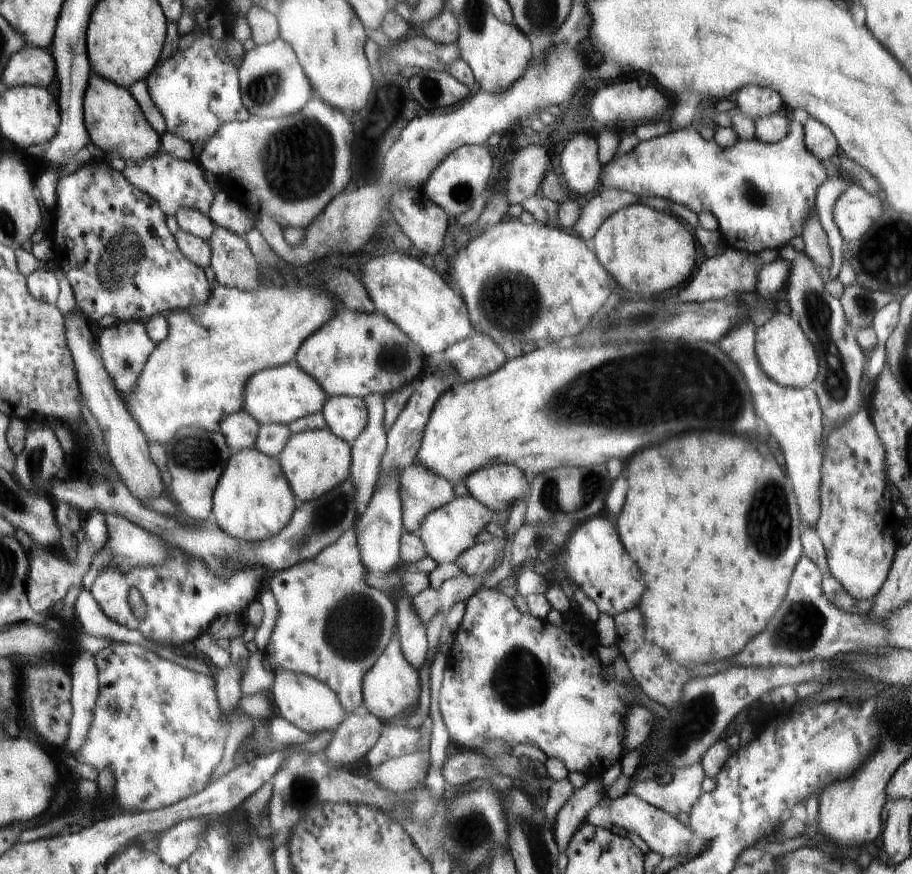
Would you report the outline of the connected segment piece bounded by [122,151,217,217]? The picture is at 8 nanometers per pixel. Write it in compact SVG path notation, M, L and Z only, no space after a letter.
M161 151L147 160L128 162L122 172L130 184L142 188L154 197L168 217L177 216L183 209L195 209L208 216L211 214L217 193L204 178L203 167L192 160L176 159Z

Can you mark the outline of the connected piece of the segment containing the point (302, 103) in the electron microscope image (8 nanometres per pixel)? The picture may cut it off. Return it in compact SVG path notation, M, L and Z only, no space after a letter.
M279 37L272 43L256 45L246 54L246 59L240 71L243 85L243 100L248 112L253 116L263 118L283 118L296 115L307 105L308 100L315 95L314 86L303 66L298 64L295 50L287 41Z

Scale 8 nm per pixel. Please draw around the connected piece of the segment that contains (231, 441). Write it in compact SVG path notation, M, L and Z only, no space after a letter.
M241 411L228 416L222 424L222 433L234 453L255 448L259 423L247 412Z

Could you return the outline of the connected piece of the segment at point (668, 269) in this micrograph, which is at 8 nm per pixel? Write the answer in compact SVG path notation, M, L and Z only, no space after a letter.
M637 203L613 213L595 232L592 244L599 264L616 278L624 290L650 296L682 286L696 266L696 244L692 234L672 216Z

